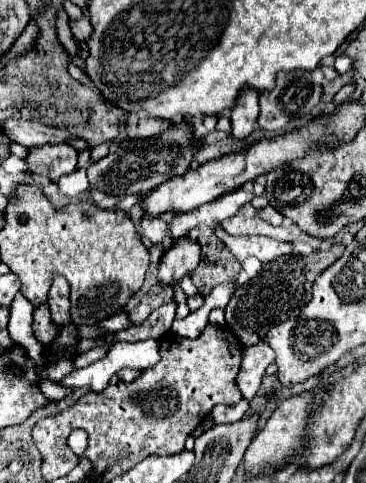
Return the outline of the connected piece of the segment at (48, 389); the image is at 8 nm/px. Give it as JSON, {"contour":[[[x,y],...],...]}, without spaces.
{"contour":[[[49,379],[40,383],[40,389],[44,393],[44,396],[51,400],[60,400],[75,390],[75,388],[61,386]]]}

